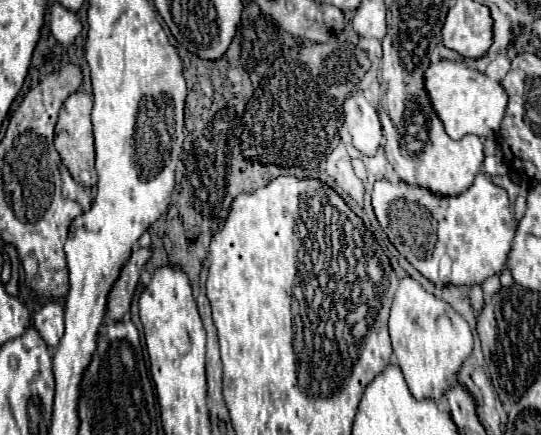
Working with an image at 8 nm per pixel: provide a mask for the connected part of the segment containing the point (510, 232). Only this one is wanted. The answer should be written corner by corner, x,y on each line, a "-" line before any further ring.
479,173
475,183
457,197
439,197
427,189
411,187
407,183
391,185
387,181
379,181
373,193
373,209
397,251
403,253
407,261
435,285
479,285
487,277
499,275
507,267
507,255
513,245
517,223
511,213
507,191
495,185
485,173

